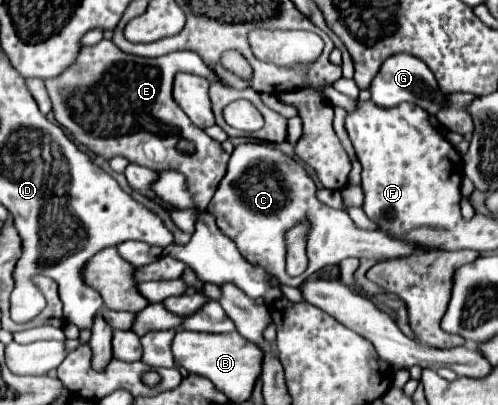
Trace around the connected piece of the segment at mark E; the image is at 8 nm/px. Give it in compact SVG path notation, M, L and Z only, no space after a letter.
M100 40L94 46L86 46L80 50L78 58L56 78L48 78L46 90L52 100L54 120L74 138L76 144L86 148L88 152L102 156L104 160L112 160L114 156L122 156L134 164L146 166L150 170L178 170L186 176L186 186L192 194L192 200L200 212L204 212L218 188L222 176L228 170L230 154L222 150L222 146L208 138L202 128L196 128L190 118L178 108L172 98L172 82L178 72L194 72L194 74L210 74L204 66L202 58L190 50L170 52L158 58L142 58L134 54L122 52L114 46L112 40Z

